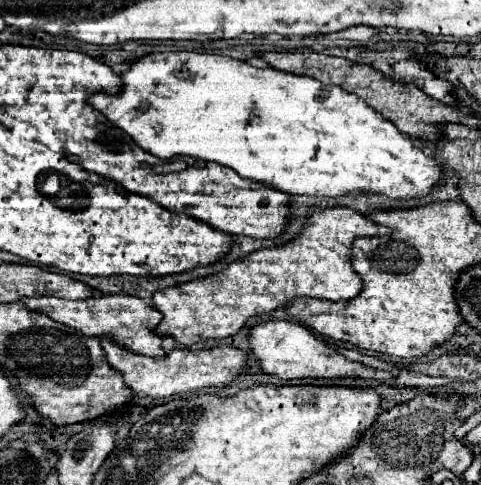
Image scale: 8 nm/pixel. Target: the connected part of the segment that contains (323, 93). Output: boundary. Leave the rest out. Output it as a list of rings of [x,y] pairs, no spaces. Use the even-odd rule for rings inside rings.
[[[156,53],[156,55],[146,55],[138,61],[132,63],[132,69],[124,75],[120,75],[124,81],[124,87],[120,91],[120,95],[104,95],[104,93],[96,93],[90,97],[90,105],[98,111],[102,111],[116,127],[120,127],[122,131],[126,131],[144,151],[152,153],[158,159],[170,159],[176,155],[188,155],[188,157],[196,157],[196,159],[204,159],[204,161],[214,161],[226,167],[232,167],[240,177],[252,179],[252,181],[260,181],[266,185],[272,185],[288,195],[312,195],[312,197],[340,197],[340,195],[350,195],[350,193],[382,193],[390,199],[416,199],[416,197],[426,197],[434,187],[440,185],[444,173],[442,173],[442,165],[432,157],[426,155],[424,149],[420,145],[416,145],[408,135],[400,133],[396,129],[396,125],[384,117],[378,115],[378,111],[374,111],[370,105],[366,105],[360,97],[342,91],[340,87],[324,87],[322,83],[318,83],[316,79],[310,77],[300,77],[300,75],[292,75],[292,73],[284,73],[272,67],[254,67],[246,61],[236,61],[230,57],[220,57],[220,55],[208,55],[208,53]],[[176,69],[186,69],[194,75],[194,79],[190,81],[182,81],[178,77],[174,77],[172,73]],[[142,103],[148,103],[146,109],[142,109]]]

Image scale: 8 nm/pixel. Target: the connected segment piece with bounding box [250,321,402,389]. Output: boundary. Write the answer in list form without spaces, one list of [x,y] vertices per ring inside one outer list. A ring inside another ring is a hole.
[[[266,321],[256,325],[250,331],[250,345],[254,355],[258,357],[264,373],[276,375],[280,379],[372,379],[378,381],[382,385],[392,385],[392,387],[402,387],[396,383],[396,377],[388,371],[378,371],[378,369],[370,369],[362,363],[350,361],[344,355],[336,353],[332,347],[326,345],[326,341],[314,337],[312,331],[308,331],[306,327],[298,325],[298,323],[290,323],[290,321]]]

